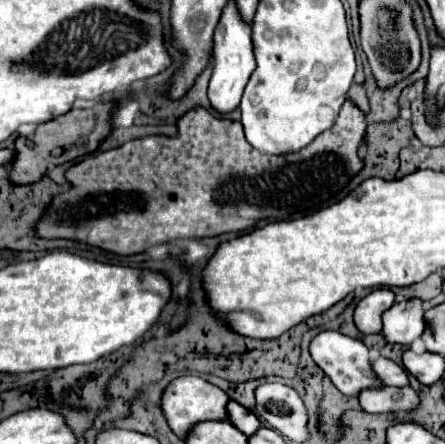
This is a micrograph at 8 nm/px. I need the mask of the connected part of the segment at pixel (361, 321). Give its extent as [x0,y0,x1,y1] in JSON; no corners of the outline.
[354,289,394,333]

